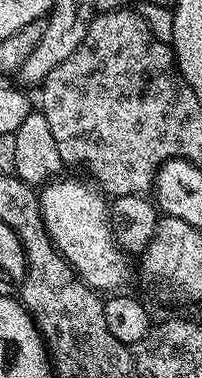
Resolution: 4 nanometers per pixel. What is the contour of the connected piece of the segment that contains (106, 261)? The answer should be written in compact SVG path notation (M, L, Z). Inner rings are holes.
M58 177L40 188L39 202L47 237L77 277L98 293L120 292L117 290L129 279L129 263L115 234L106 196L92 182Z

